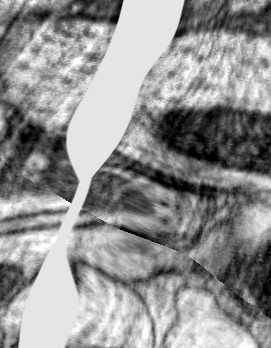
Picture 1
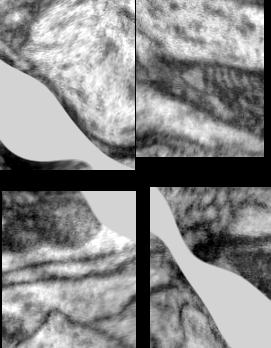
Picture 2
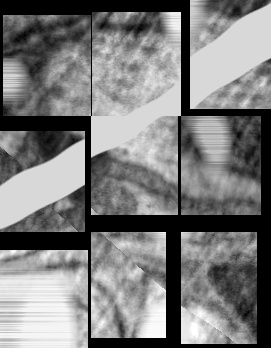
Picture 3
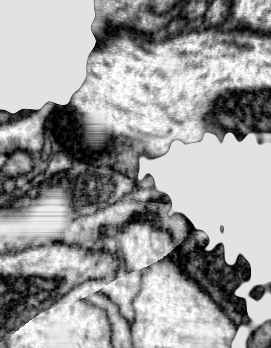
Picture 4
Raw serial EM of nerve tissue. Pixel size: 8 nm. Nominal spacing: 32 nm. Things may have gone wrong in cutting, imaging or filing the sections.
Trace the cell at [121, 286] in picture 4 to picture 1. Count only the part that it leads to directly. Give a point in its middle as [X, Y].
[159, 294]

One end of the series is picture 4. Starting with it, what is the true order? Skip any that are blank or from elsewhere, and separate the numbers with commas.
4, 3, 2, 1

